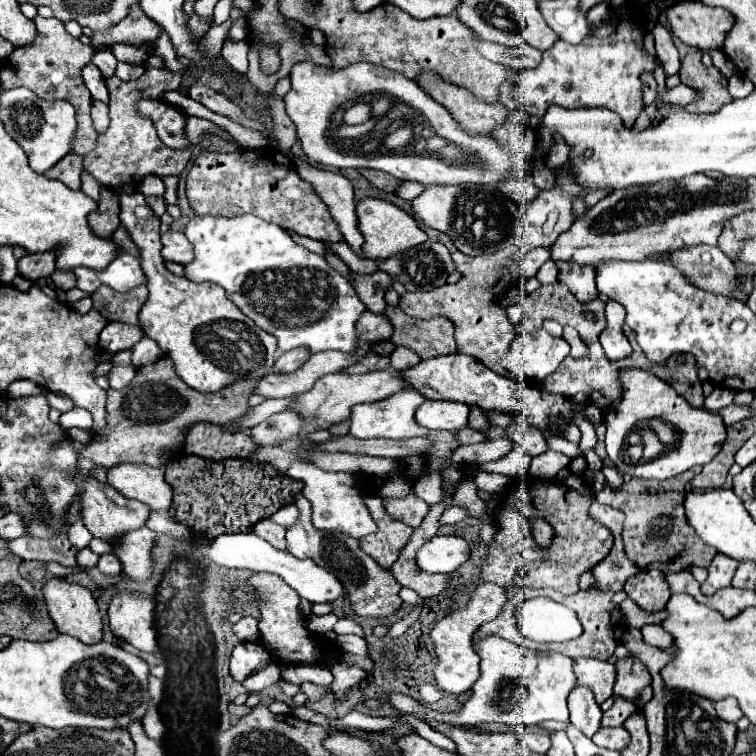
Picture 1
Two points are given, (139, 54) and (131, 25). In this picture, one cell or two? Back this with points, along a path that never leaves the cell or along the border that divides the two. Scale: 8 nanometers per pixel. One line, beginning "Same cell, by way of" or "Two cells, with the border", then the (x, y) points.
Two cells, with the border (110, 48), (113, 45), (118, 45), (119, 43), (126, 43), (127, 45), (152, 43)

